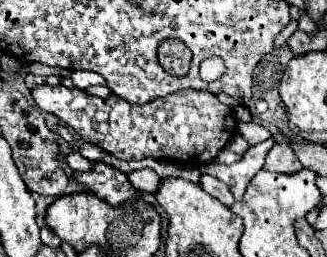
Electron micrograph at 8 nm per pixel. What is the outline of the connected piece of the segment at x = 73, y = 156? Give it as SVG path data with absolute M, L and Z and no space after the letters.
M71 152L69 156L65 156L65 162L69 164L69 168L71 170L75 170L75 172L91 172L91 166L95 164L95 162L91 162L91 160L87 160L87 158L83 158L79 152Z

